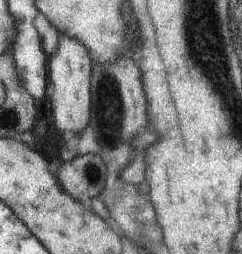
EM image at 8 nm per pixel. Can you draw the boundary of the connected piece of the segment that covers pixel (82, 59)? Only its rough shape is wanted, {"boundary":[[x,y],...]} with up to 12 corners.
{"boundary":[[59,33],[49,56],[55,127],[81,133],[91,117],[91,59]]}

